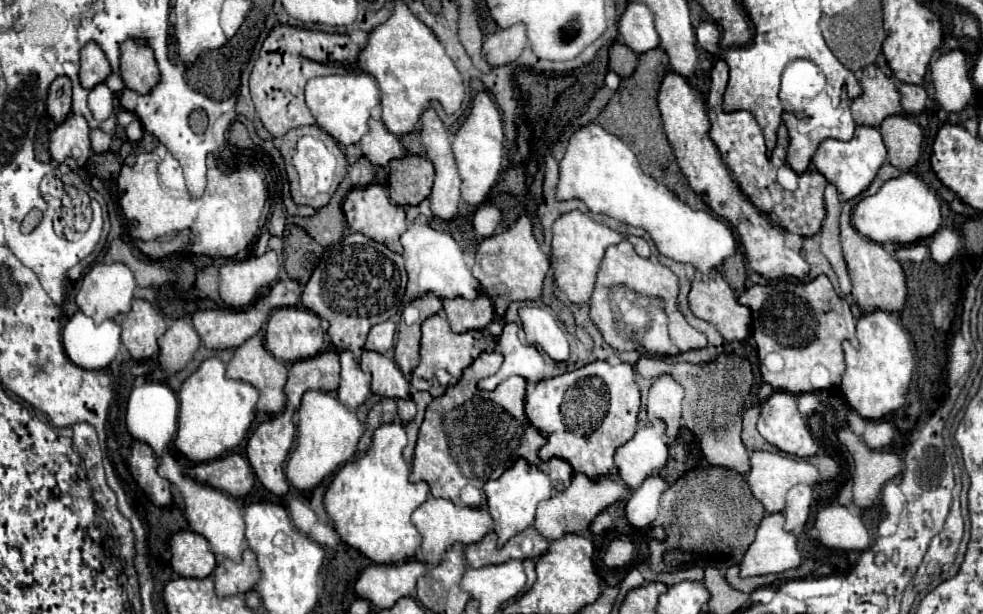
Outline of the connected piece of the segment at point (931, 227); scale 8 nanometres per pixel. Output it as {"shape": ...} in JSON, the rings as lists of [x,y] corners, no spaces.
{"shape":[[[902,173],[896,179],[886,181],[876,195],[864,197],[852,211],[854,229],[876,243],[900,243],[910,245],[918,239],[932,237],[942,225],[941,202],[936,193],[917,175]]]}

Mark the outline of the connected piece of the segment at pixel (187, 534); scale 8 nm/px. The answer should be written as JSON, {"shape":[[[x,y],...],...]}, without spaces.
{"shape":[[[178,531],[170,539],[172,569],[180,577],[210,577],[216,569],[216,557],[208,541],[194,531]]]}

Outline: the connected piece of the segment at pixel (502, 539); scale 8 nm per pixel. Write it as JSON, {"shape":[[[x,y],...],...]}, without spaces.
{"shape":[[[520,459],[520,463],[514,463],[514,467],[510,467],[498,481],[486,483],[484,493],[486,493],[486,501],[488,501],[486,503],[488,513],[494,519],[498,547],[502,547],[510,537],[528,529],[534,523],[534,513],[536,513],[538,503],[544,499],[550,499],[554,495],[550,477],[536,467],[528,467],[528,463],[524,463],[524,459]]]}

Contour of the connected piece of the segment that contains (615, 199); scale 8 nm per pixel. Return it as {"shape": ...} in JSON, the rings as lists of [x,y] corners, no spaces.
{"shape":[[[598,123],[578,129],[570,137],[564,159],[559,163],[556,199],[580,199],[592,213],[602,213],[648,231],[658,251],[678,263],[696,267],[702,275],[718,269],[724,259],[736,253],[732,229],[708,211],[694,211],[682,203],[670,189],[642,173],[636,155],[616,135],[604,131]]]}

